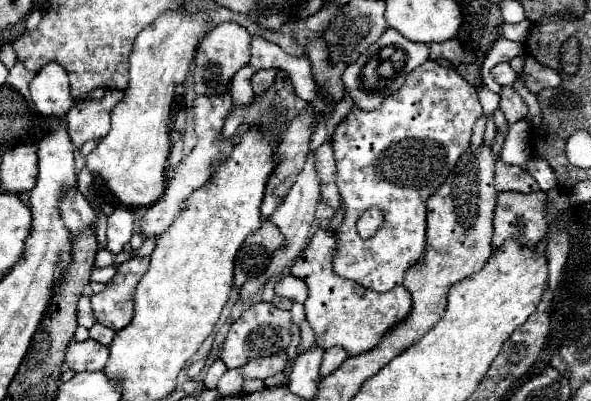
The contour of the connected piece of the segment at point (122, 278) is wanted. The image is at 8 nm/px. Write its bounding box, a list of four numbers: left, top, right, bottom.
[91,257,149,331]

